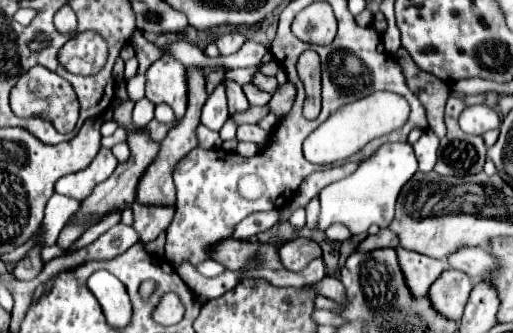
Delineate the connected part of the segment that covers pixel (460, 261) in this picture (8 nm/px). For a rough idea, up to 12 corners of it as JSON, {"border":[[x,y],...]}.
{"border":[[483,248],[455,250],[445,260],[473,278],[495,266]]}

